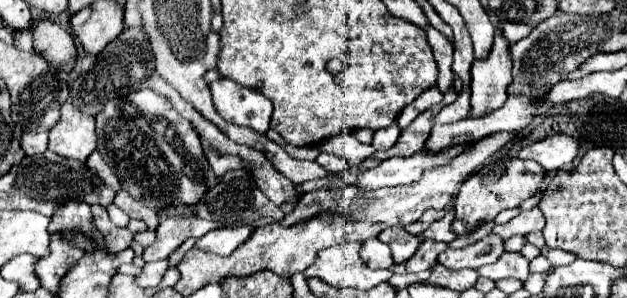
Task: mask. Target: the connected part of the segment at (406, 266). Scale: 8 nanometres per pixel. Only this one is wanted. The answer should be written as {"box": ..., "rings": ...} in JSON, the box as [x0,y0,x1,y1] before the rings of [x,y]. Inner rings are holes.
{"box":[392,240,446,272],"rings":[[[422,240],[422,246],[418,246],[414,258],[402,262],[402,264],[394,264],[392,270],[394,272],[422,272],[434,266],[434,262],[438,260],[438,254],[446,250],[444,242],[436,242],[436,240]]]}

